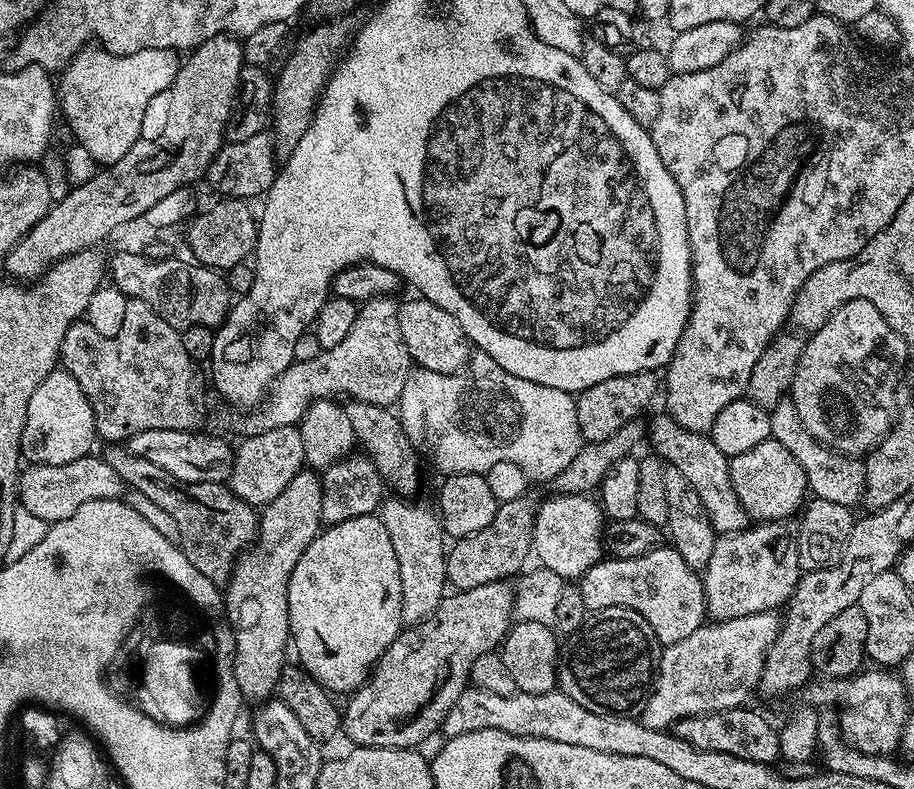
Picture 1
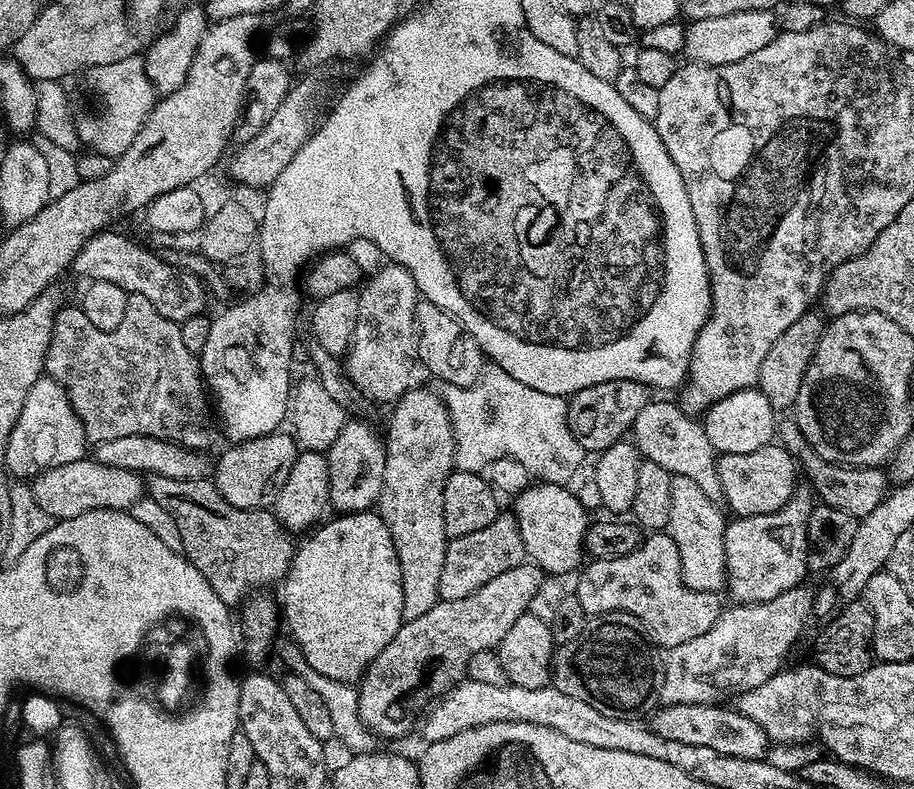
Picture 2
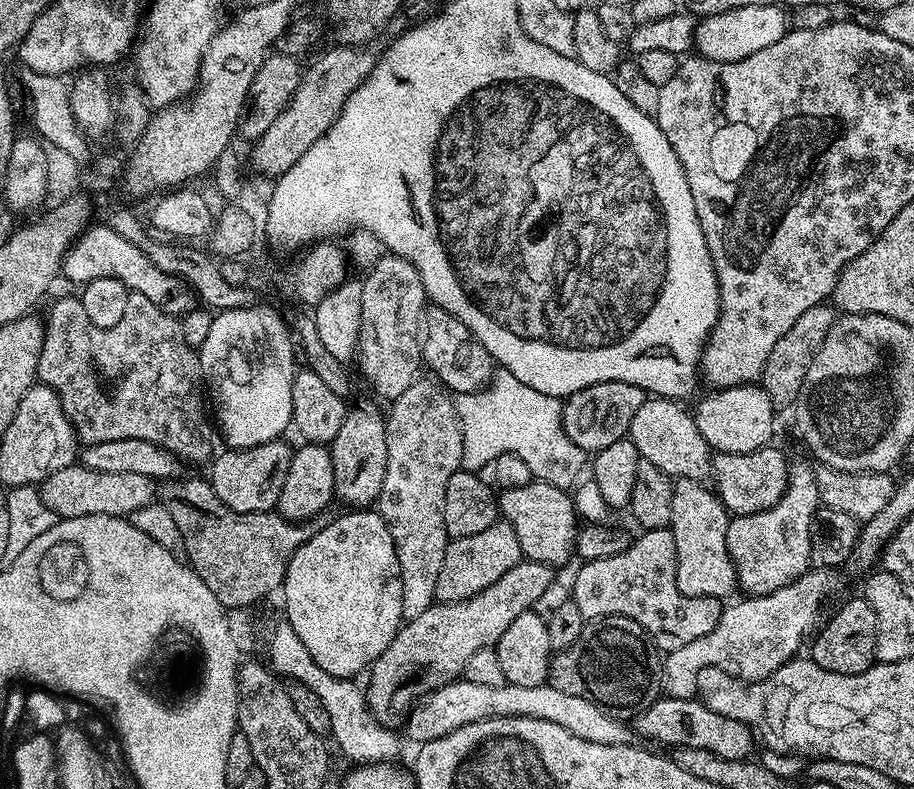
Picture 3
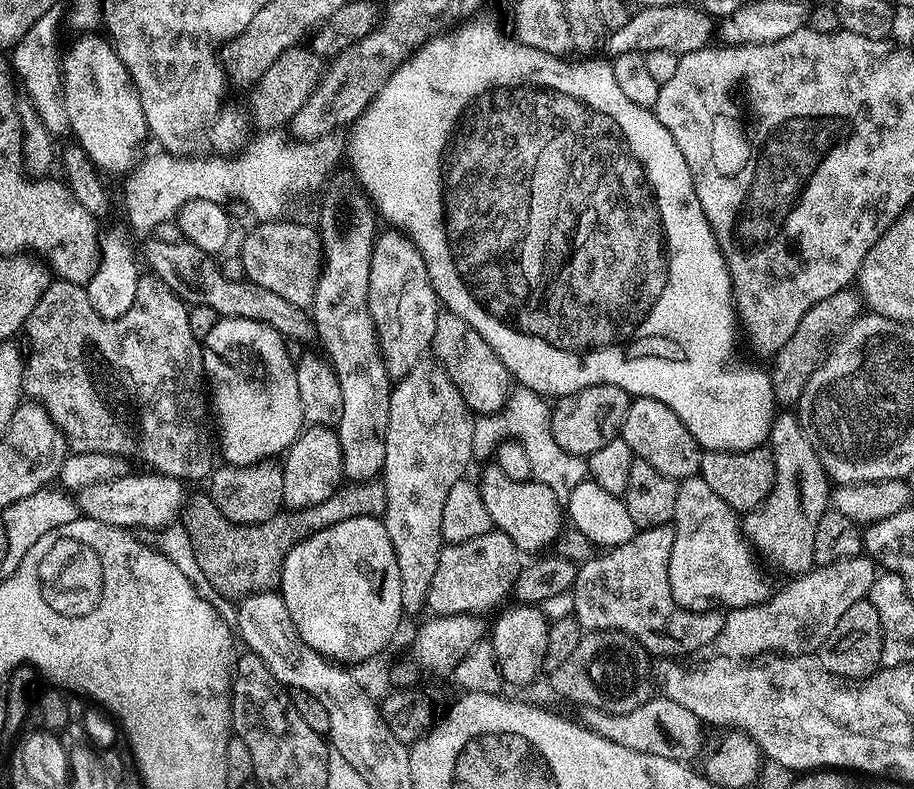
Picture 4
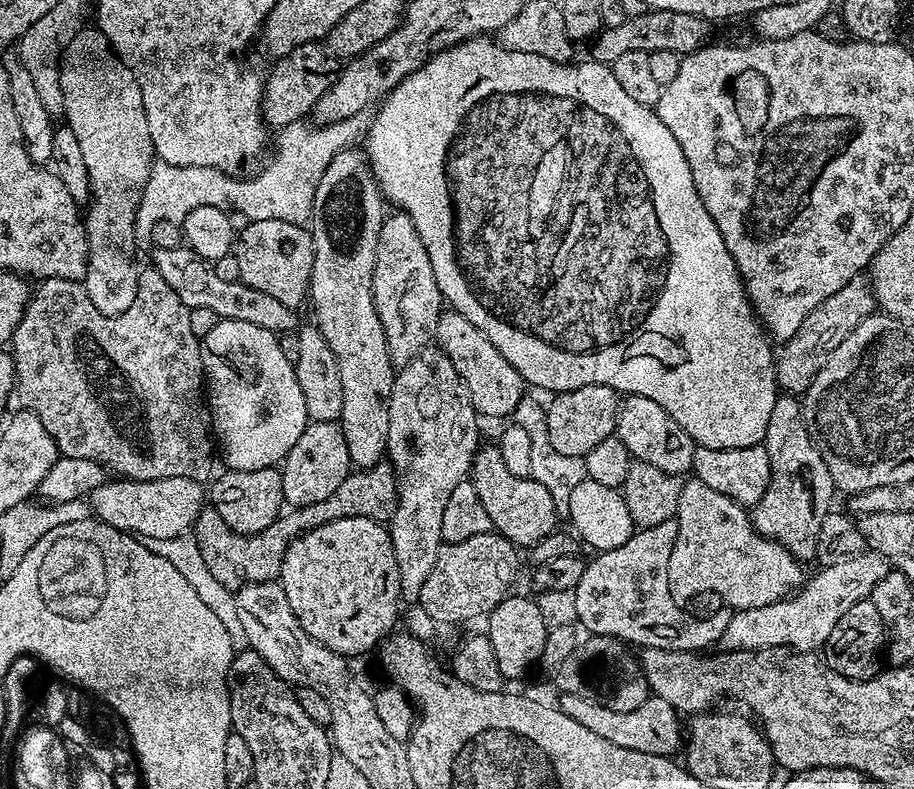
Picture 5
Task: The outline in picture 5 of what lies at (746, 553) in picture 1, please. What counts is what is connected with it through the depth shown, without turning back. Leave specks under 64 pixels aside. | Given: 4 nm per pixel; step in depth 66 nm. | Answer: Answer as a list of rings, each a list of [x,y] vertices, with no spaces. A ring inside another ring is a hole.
[[[777,395],[763,446],[770,454],[772,477],[770,486],[766,486],[766,494],[762,494],[760,501],[751,509],[752,527],[760,536],[781,544],[797,560],[815,561],[818,530],[822,526],[822,518],[826,518],[833,507],[834,485],[830,470],[826,470],[826,462],[822,462],[822,454],[818,454],[806,430],[804,409],[795,395]]]

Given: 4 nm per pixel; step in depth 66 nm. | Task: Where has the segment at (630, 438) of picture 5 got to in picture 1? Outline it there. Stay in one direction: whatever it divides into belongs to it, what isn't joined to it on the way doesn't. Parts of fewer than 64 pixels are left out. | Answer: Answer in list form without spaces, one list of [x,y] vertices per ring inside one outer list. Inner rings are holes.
[[[661,414],[653,418],[652,425],[647,425],[646,440],[649,445],[652,443],[651,451],[655,455],[665,464],[678,466],[678,470],[682,470],[690,486],[698,490],[698,498],[702,498],[702,506],[717,533],[740,532],[743,528],[749,527],[748,512],[742,506],[742,502],[738,502],[732,489],[728,469],[729,457],[724,456],[722,450],[718,450],[718,446],[714,446],[711,435],[686,430],[686,426],[678,426],[678,422],[674,422],[672,416]]]

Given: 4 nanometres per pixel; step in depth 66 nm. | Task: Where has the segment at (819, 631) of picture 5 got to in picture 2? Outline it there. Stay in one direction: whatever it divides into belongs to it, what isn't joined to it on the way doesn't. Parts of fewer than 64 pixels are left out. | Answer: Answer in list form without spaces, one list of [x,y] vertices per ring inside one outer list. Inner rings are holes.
[[[801,586],[786,590],[786,594],[778,594],[778,598],[770,598],[770,602],[736,604],[731,607],[725,607],[721,611],[718,622],[710,626],[706,634],[698,634],[698,638],[682,642],[682,646],[667,649],[665,656],[668,657],[665,660],[663,657],[662,675],[658,681],[658,696],[664,704],[715,704],[718,697],[712,689],[712,680],[733,694],[749,692],[762,686],[762,682],[766,682],[775,672],[785,667],[784,659],[787,658],[788,651],[803,634],[808,615],[813,615],[814,592],[808,586]]]

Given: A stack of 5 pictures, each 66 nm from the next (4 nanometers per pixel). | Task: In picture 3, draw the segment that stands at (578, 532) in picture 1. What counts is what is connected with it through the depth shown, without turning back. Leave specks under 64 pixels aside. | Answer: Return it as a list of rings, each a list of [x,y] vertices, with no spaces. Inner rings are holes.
[[[543,482],[505,488],[499,493],[498,508],[514,534],[518,534],[518,546],[527,559],[553,566],[573,559],[578,517],[574,511],[573,497],[565,489]]]

